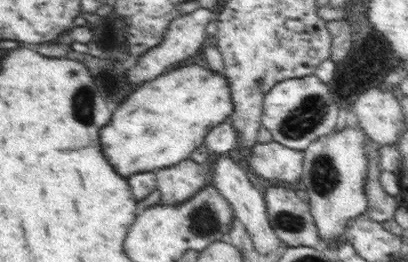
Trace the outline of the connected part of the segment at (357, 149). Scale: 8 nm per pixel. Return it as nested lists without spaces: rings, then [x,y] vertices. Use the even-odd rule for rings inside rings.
[[[346,126],[343,130],[332,131],[310,143],[303,155],[301,181],[310,198],[309,208],[320,240],[332,243],[345,235],[353,218],[365,214],[368,198],[364,194],[364,182],[368,175],[365,141],[368,135],[360,128]]]

